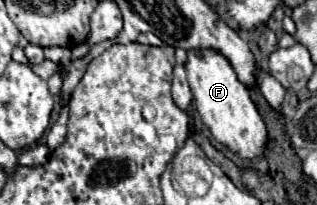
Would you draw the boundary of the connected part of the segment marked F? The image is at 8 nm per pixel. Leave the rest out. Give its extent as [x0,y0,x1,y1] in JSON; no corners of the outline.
[184,51,266,159]

